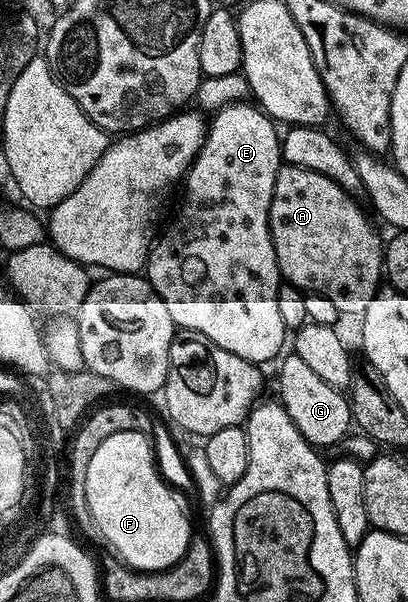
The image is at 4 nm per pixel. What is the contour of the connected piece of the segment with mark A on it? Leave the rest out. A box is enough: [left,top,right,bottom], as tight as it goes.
[269,164,384,316]

